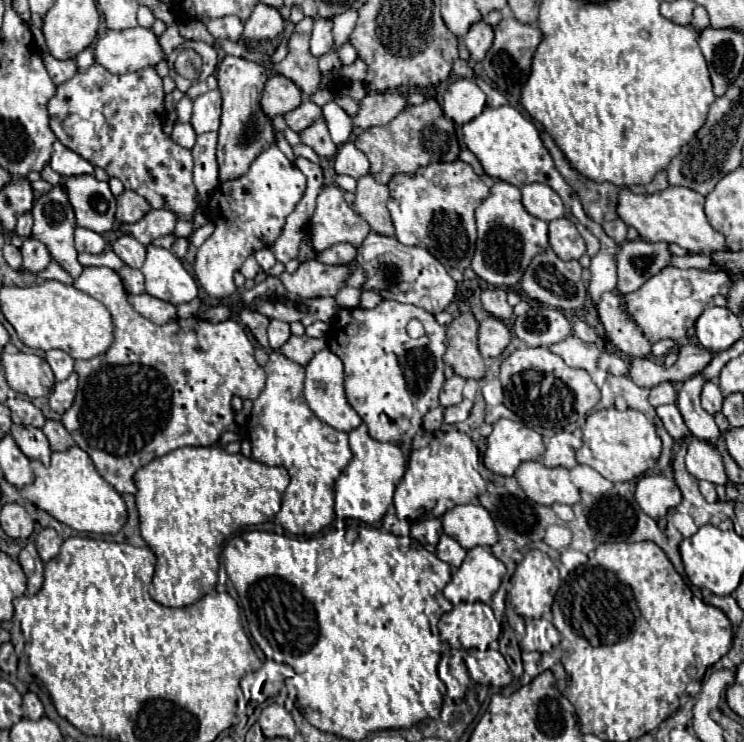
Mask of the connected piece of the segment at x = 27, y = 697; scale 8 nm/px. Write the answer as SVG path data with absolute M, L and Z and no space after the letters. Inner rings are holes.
M26 692L24 694L22 710L24 710L24 716L30 718L30 720L38 720L38 718L44 716L44 706L42 706L40 698L34 692Z

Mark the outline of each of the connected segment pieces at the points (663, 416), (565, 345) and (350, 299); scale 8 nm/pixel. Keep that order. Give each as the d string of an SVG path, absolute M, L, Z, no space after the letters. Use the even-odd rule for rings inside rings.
M664 404L664 406L658 406L656 408L656 414L660 416L660 420L664 422L664 428L668 430L668 434L674 438L674 440L684 440L690 436L690 430L686 428L682 416L680 416L680 410L676 404Z
M568 336L566 340L562 342L556 342L556 344L550 344L548 346L550 352L562 356L562 360L572 366L572 368L582 368L582 370L588 370L592 372L596 368L596 362L598 362L598 356L600 356L600 350L596 344L588 344L588 342L582 342L578 336Z
M342 288L342 292L338 292L336 302L344 308L354 308L360 304L360 290L356 288Z

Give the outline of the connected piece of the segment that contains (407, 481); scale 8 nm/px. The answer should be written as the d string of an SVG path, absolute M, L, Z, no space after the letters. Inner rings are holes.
M458 430L440 432L428 446L410 454L406 474L394 492L396 516L408 522L416 518L440 518L454 506L470 504L486 490L482 476L474 468L474 462L478 464L478 460L478 448L468 434Z

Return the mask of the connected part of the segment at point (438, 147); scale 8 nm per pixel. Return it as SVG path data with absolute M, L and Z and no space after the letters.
M428 98L420 106L408 106L400 116L382 128L372 126L364 130L354 140L354 144L368 156L370 174L380 184L388 184L390 178L398 172L414 174L420 166L426 166L430 162L452 162L460 152L454 124L444 118L442 108L434 98Z

